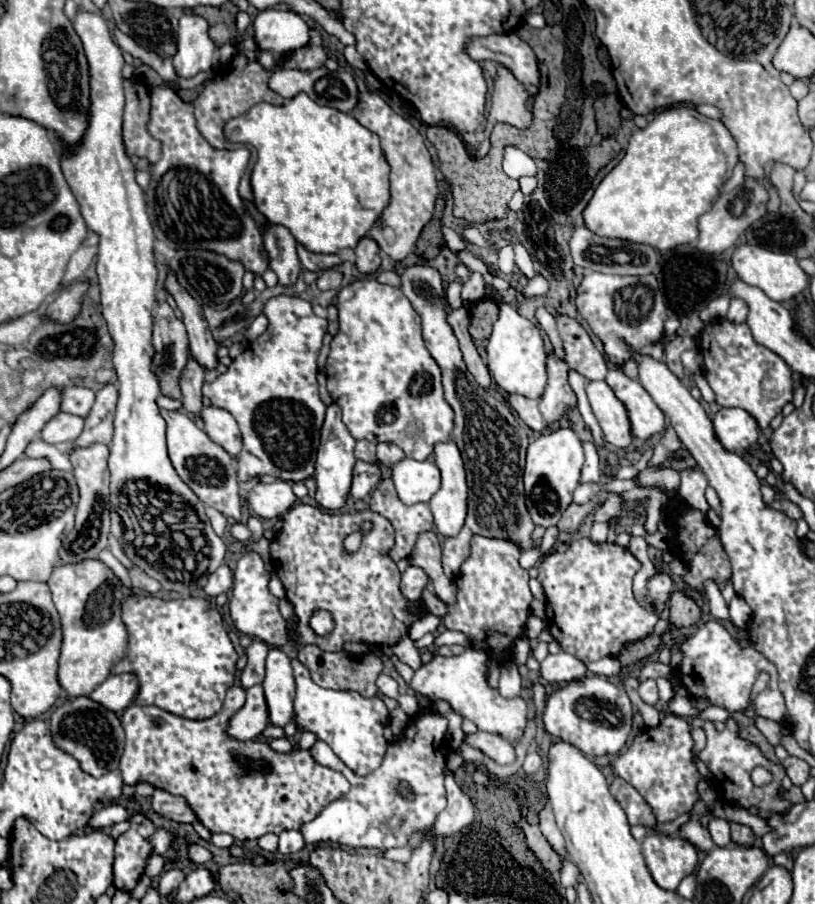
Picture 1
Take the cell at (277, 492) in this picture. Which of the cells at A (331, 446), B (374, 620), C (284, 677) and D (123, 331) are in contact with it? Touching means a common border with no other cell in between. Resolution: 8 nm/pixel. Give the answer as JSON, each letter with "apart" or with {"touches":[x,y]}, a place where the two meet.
{"A":"apart","B":{"touches":[289,508]},"C":"apart","D":"apart"}

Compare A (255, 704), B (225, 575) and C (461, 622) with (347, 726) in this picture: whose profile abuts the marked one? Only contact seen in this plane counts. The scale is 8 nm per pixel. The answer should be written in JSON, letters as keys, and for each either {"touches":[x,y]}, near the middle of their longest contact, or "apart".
{"A":"apart","B":"apart","C":"apart"}

